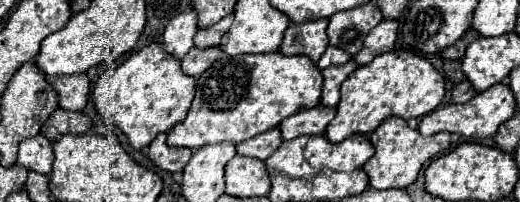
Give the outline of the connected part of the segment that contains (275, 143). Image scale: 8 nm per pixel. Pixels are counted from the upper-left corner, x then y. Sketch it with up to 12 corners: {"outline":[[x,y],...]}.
{"outline":[[279,128],[237,144],[237,154],[267,160],[281,146]]}

